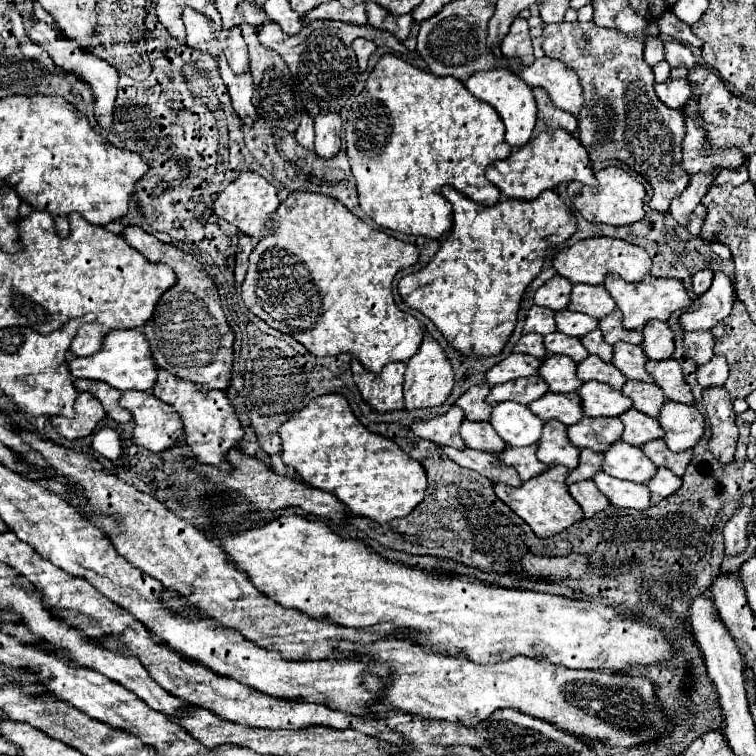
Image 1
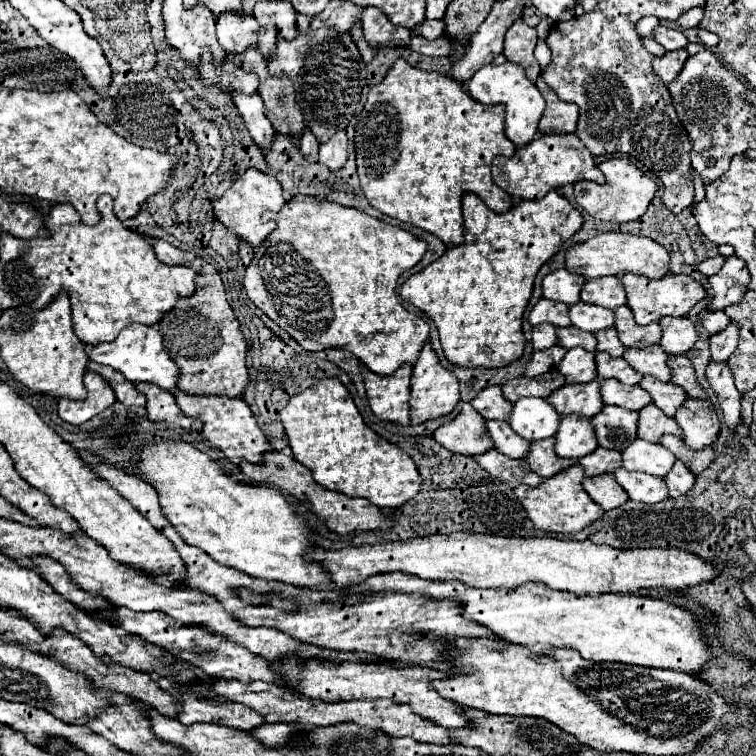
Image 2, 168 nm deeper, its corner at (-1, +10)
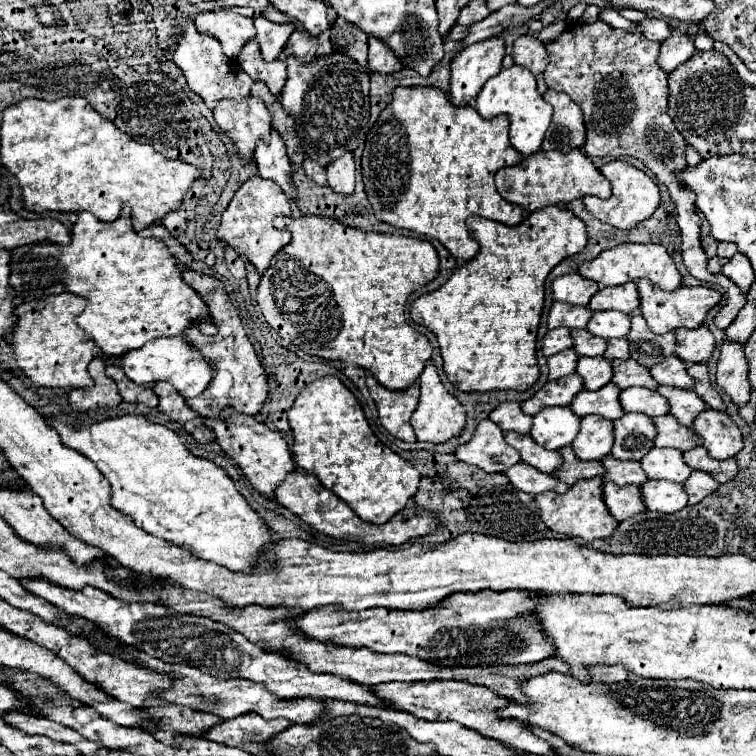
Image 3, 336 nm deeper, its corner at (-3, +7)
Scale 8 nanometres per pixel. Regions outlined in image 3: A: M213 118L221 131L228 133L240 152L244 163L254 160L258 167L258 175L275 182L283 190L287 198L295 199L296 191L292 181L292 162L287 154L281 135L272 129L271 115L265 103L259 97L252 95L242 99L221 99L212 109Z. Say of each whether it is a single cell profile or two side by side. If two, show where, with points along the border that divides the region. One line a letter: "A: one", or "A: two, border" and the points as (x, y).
A: two, border (272, 129), (268, 140), (262, 139), (254, 147), (253, 159)

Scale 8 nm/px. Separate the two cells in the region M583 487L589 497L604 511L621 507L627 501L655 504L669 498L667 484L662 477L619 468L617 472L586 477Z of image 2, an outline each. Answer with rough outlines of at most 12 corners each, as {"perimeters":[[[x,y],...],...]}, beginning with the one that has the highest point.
{"perimeters":[[[617,469],[613,476],[632,501],[669,498],[662,477]],[[613,473],[586,477],[583,487],[604,511],[621,507],[629,495]]]}

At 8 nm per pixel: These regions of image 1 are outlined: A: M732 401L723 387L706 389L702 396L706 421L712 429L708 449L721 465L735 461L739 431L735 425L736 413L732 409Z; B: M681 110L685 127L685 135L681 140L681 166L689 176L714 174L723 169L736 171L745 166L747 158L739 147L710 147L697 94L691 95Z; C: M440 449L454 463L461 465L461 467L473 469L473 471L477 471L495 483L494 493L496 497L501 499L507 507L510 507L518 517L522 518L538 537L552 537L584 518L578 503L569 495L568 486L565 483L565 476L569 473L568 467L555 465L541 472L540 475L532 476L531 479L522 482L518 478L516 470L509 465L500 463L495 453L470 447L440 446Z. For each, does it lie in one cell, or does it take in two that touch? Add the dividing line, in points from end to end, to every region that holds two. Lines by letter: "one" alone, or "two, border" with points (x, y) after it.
A: one
B: one
C: two, border (522, 483), (515, 486), (506, 482), (497, 482), (495, 484)

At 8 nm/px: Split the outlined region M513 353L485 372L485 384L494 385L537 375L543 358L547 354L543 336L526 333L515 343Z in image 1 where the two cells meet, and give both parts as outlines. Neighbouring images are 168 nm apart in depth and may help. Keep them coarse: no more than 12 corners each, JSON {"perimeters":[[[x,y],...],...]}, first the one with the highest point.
{"perimeters":[[[523,334],[513,352],[543,359],[547,354],[543,336]],[[510,353],[485,372],[492,388],[537,375],[542,360]]]}

